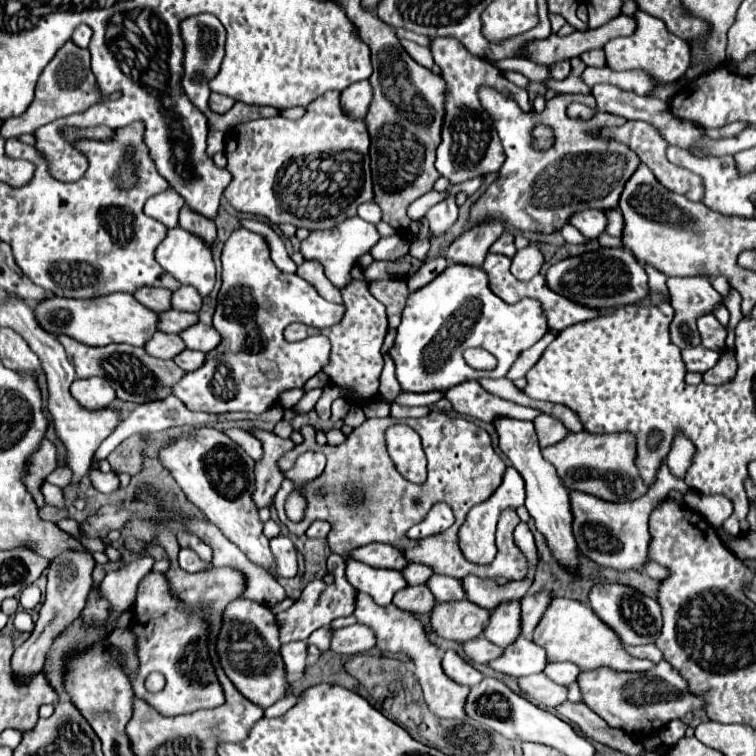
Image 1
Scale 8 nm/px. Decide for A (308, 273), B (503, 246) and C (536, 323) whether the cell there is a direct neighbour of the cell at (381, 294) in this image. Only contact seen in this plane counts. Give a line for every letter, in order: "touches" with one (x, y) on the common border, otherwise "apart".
A: apart
B: apart
C: touches (403, 310)

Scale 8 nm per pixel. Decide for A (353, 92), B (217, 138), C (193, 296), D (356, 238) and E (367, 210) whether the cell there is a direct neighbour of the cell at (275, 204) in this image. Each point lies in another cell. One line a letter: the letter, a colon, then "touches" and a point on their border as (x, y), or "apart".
A: touches (344, 112)
B: touches (224, 141)
C: apart
D: touches (334, 226)
E: touches (362, 204)

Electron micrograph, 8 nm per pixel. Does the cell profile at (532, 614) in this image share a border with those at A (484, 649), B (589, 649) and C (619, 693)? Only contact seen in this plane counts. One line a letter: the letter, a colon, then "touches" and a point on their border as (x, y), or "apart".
A: apart
B: touches (542, 617)
C: apart

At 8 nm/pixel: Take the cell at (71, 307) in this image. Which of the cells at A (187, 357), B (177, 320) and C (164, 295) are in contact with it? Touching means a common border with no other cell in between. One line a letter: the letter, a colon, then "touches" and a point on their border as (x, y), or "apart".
A: apart
B: touches (158, 321)
C: touches (144, 305)

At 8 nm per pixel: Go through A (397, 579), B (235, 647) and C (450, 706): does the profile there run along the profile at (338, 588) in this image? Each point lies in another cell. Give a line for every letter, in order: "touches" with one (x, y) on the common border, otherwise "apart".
A: touches (347, 577)
B: touches (278, 629)
C: touches (354, 601)

